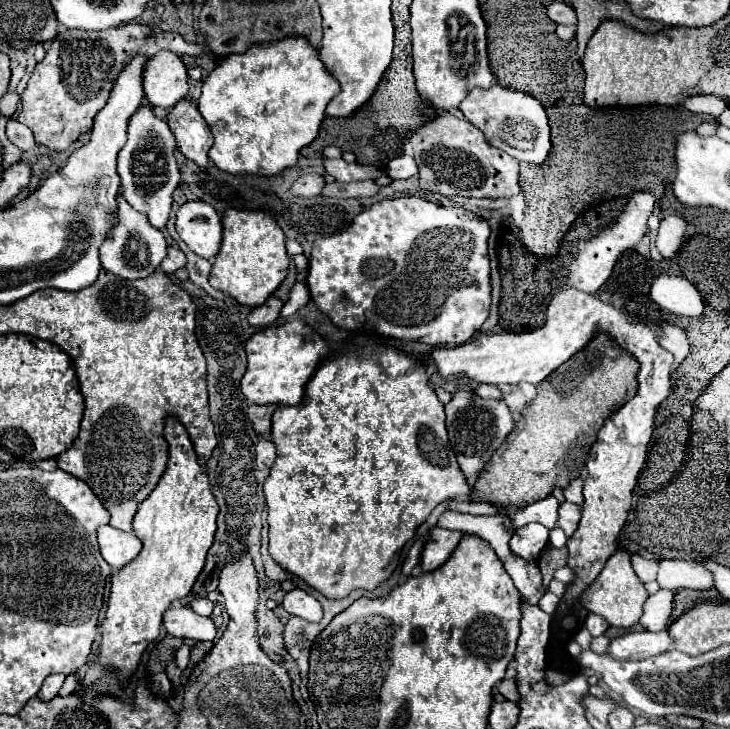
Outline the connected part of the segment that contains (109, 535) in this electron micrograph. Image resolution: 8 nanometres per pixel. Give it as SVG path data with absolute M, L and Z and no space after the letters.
M111 525L99 527L97 537L99 537L101 555L103 555L103 559L109 563L109 567L113 571L119 571L127 563L131 563L139 555L139 551L143 547L141 541L133 533L119 531L119 529L111 527Z

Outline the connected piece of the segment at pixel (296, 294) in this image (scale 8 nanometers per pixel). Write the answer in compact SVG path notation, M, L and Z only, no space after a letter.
M297 281L295 287L293 287L293 291L291 291L291 299L281 309L281 317L291 317L305 303L305 297L309 297L307 285L303 285L303 283Z

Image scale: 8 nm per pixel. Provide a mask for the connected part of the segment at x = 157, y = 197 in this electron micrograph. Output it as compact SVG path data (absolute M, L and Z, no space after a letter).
M141 105L129 121L127 143L119 151L117 173L121 177L121 193L129 205L145 213L153 227L163 229L171 213L171 195L179 187L179 165L175 161L173 131L153 113L151 105Z

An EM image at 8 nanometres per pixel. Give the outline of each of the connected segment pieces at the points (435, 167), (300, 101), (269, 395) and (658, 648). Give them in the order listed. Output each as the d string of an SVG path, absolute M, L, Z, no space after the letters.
M441 113L421 125L409 139L419 167L419 185L425 191L447 197L509 197L521 191L519 163L505 151L489 145L485 135L465 117Z
M287 37L273 45L255 45L247 53L225 57L203 81L199 113L215 137L209 159L231 175L275 177L297 165L299 151L309 145L321 127L327 103L339 93L339 83L325 71L317 51L303 37Z
M295 319L281 327L267 327L247 341L247 371L241 379L239 391L255 405L297 405L303 397L303 387L315 373L321 357L329 353L325 341L313 333L303 321Z
M625 633L617 639L611 639L607 655L623 661L639 661L645 657L655 657L657 653L665 653L673 649L673 643L667 633Z

